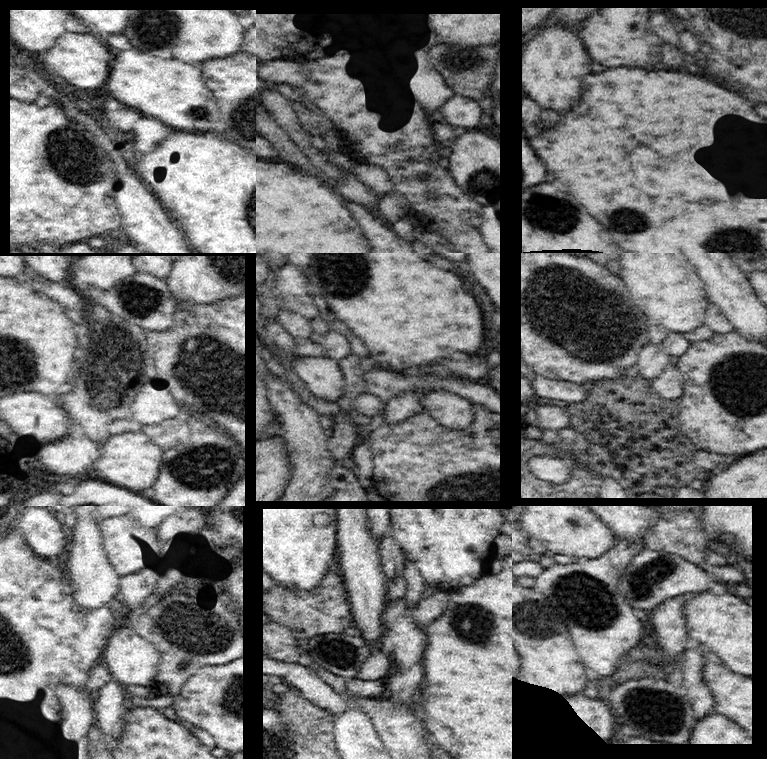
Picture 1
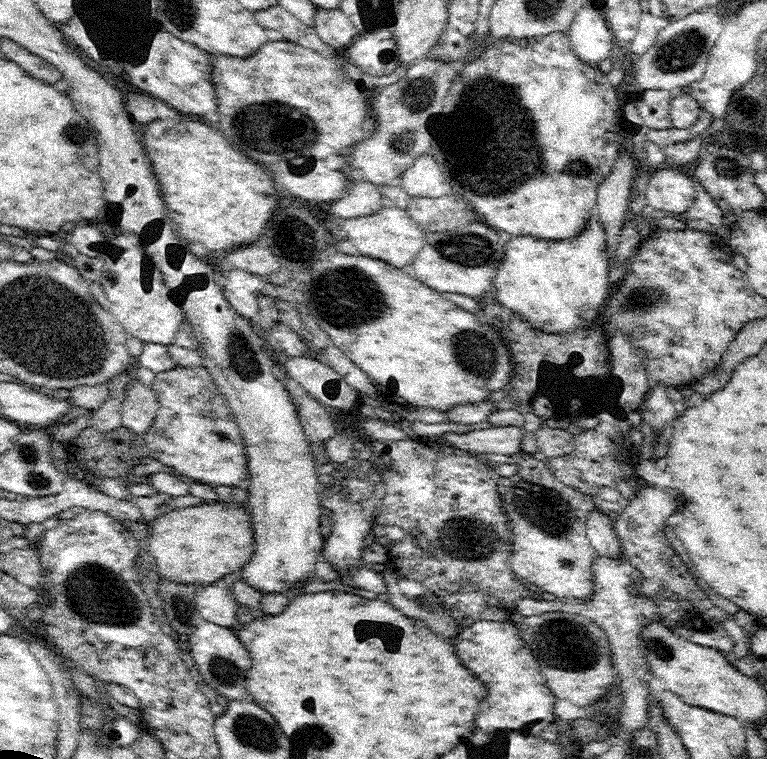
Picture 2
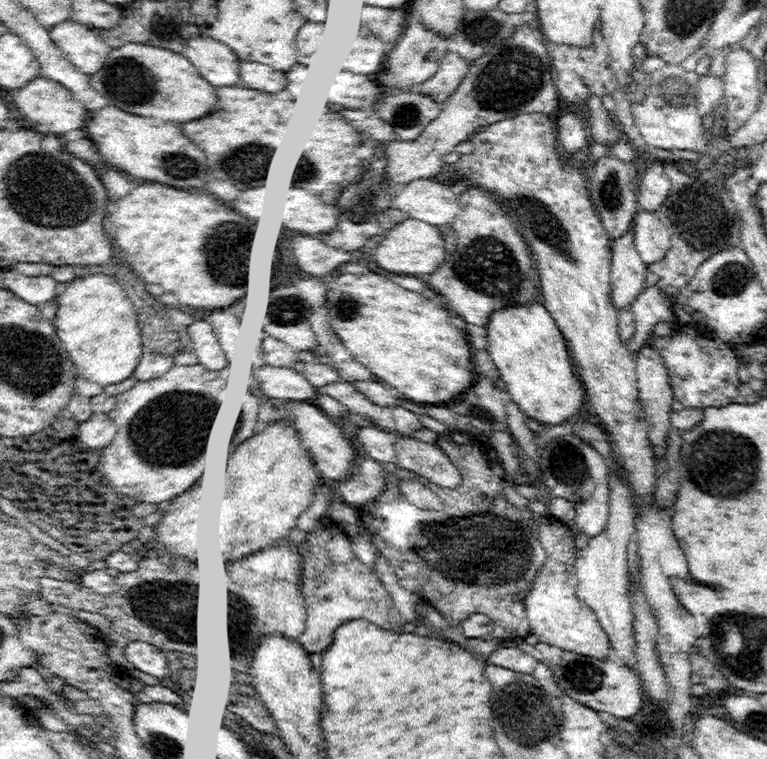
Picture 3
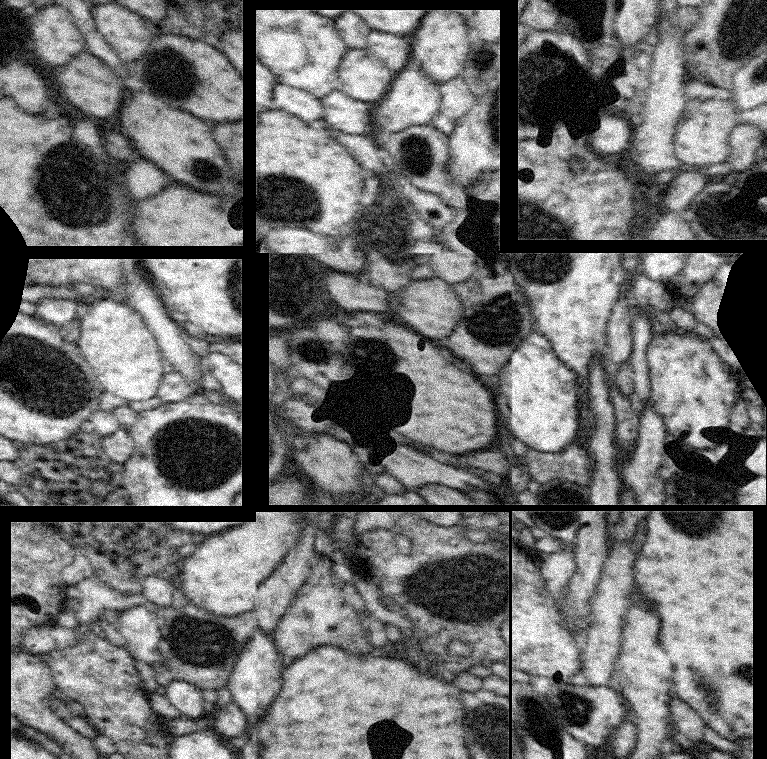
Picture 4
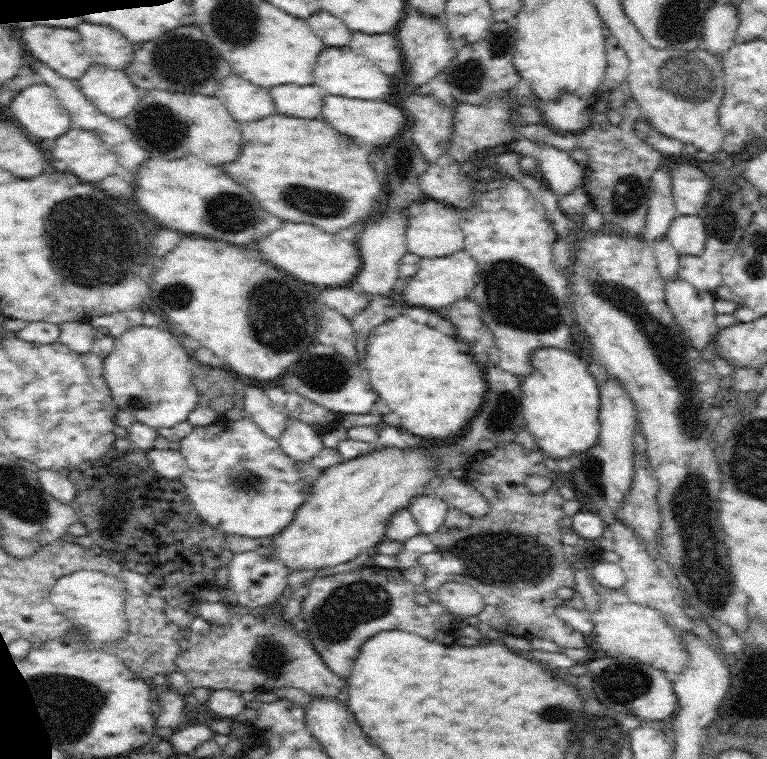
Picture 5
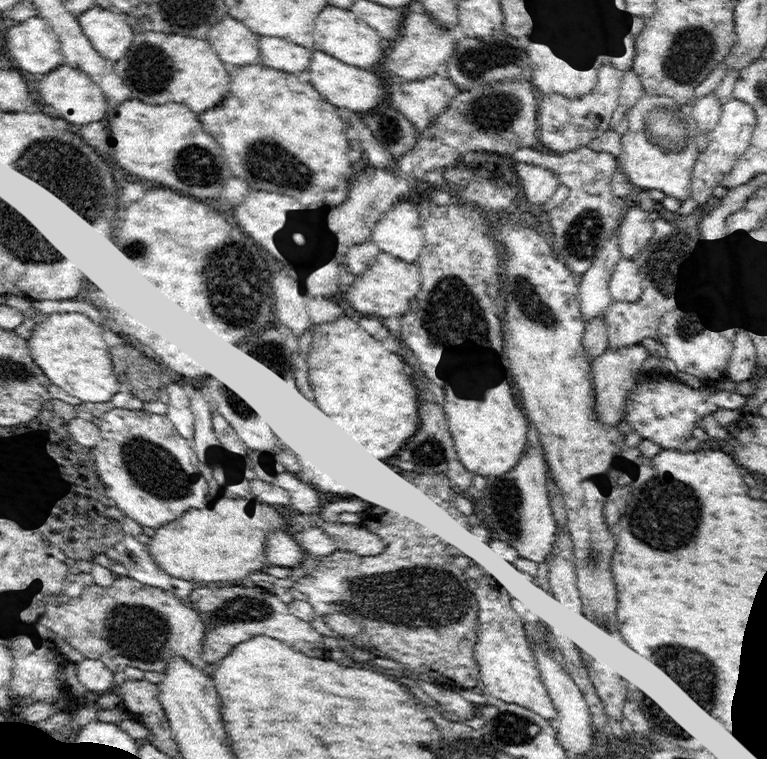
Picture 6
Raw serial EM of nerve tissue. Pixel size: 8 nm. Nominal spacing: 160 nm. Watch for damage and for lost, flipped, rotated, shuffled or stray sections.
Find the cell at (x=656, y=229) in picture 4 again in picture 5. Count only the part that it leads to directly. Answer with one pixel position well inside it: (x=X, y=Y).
(x=687, y=235)

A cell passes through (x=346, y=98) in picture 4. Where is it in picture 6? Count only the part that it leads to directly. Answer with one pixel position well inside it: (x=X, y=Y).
(x=351, y=87)

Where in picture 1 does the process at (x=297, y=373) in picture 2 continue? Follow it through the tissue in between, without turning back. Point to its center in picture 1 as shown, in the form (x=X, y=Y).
(x=324, y=378)

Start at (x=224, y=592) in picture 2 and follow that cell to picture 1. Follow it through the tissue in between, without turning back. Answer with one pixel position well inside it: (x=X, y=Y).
(x=460, y=112)

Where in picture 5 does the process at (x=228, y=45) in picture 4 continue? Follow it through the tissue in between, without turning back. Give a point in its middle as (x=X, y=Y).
(x=246, y=102)

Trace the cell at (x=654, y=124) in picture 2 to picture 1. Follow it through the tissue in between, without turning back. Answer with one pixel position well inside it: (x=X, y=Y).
(x=131, y=547)

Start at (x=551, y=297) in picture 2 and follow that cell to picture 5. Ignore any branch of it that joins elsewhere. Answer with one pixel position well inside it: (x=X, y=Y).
(x=561, y=404)

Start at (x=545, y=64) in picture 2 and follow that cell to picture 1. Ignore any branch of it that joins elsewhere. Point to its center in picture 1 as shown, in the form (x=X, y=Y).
(x=4, y=617)

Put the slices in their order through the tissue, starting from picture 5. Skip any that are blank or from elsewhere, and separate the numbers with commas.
5, 6, 3, 4, 1, 2

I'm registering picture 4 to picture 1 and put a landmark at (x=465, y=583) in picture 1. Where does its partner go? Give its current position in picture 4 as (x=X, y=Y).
(x=699, y=446)

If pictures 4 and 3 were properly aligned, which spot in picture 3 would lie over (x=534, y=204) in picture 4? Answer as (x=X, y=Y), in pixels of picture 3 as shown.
(x=515, y=173)

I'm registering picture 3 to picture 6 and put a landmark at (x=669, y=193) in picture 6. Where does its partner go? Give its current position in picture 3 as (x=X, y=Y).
(x=687, y=153)

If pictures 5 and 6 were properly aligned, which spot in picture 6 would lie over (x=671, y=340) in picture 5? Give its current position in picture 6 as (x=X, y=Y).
(x=595, y=389)

